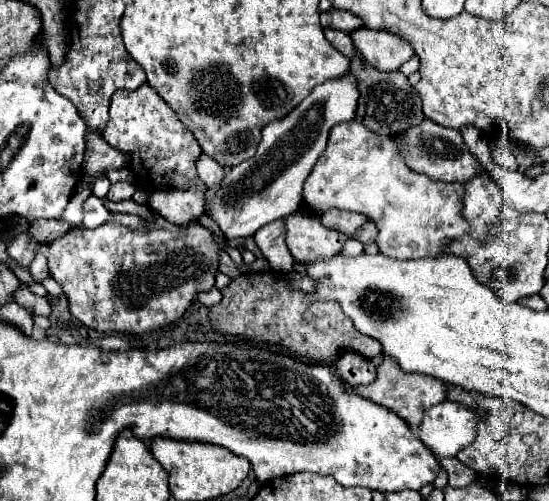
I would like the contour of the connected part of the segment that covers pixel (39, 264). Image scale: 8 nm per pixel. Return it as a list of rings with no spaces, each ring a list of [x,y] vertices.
[[[39,244],[37,252],[35,252],[35,260],[33,260],[33,264],[29,266],[29,270],[31,270],[31,276],[35,278],[35,282],[41,282],[43,278],[47,278],[47,276],[49,276],[47,260],[45,260],[45,254],[43,254],[41,250],[43,250],[43,244]]]

